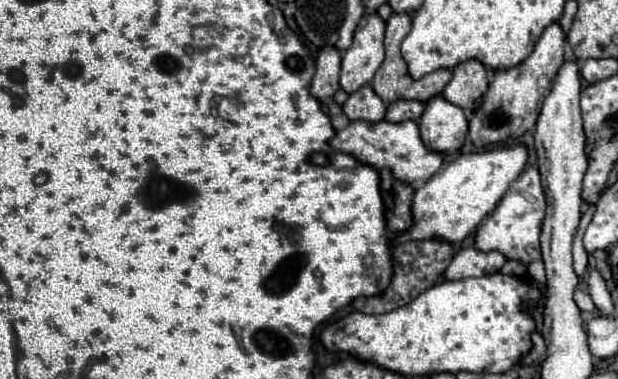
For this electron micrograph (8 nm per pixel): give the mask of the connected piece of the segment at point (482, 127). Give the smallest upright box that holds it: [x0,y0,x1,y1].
[469,22,565,146]

